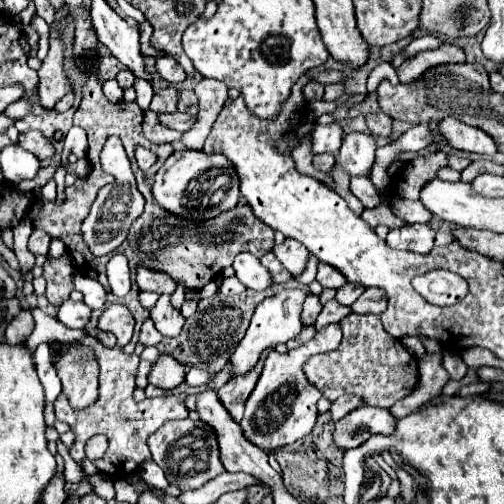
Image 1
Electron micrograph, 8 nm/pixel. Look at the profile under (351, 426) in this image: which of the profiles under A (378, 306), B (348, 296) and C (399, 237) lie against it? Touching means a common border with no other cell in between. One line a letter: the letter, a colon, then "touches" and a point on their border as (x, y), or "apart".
A: apart
B: apart
C: apart

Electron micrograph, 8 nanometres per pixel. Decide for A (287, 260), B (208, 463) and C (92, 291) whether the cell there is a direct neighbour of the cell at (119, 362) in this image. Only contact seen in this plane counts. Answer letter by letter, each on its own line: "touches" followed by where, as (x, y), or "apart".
A: apart
B: touches (159, 428)
C: apart

